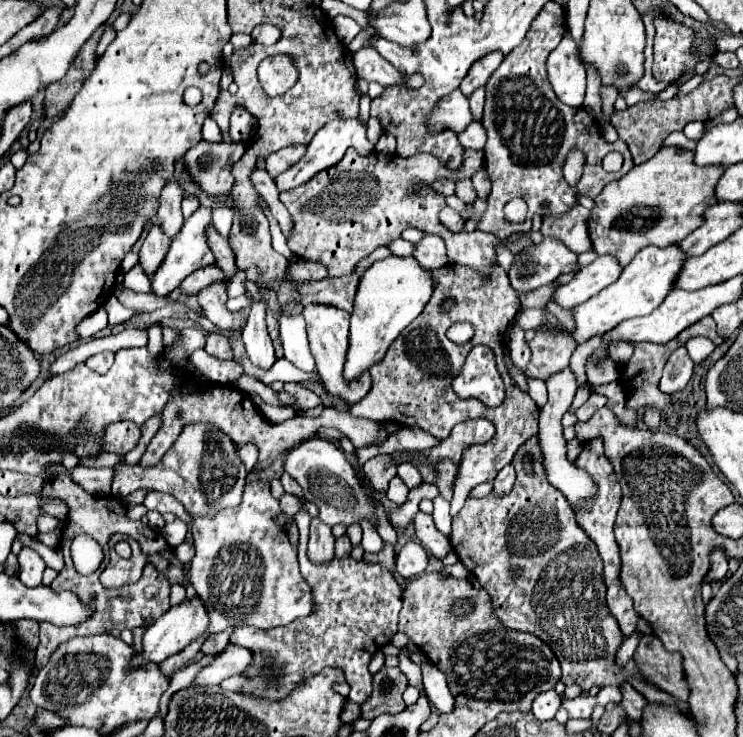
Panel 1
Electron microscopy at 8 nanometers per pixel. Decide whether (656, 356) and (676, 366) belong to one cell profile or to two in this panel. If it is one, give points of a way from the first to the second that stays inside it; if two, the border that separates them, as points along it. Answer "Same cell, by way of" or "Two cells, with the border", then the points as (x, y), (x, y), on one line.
Two cells, with the border (672, 395), (664, 392), (660, 388), (659, 383), (668, 358), (680, 346), (685, 346)

